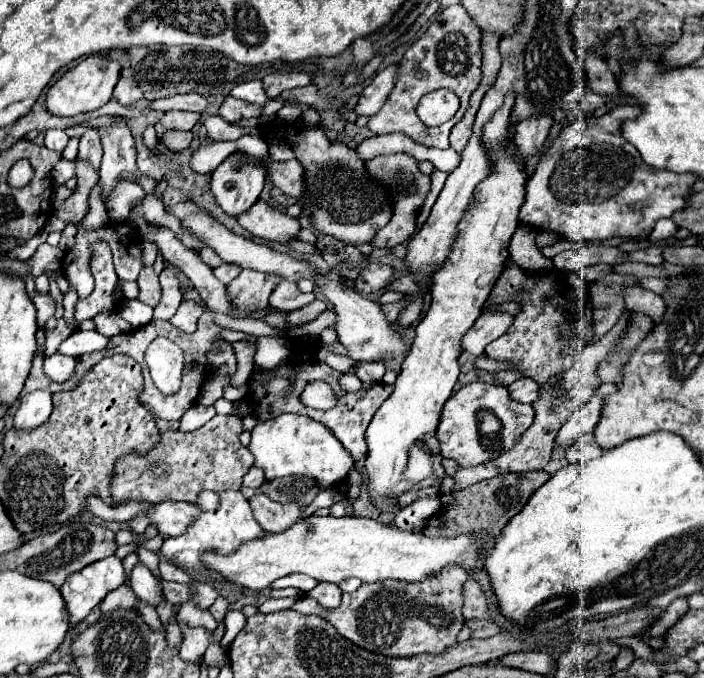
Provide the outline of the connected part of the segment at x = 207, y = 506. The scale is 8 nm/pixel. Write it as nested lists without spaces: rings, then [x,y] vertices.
[[[213,491],[201,492],[197,501],[197,505],[202,511],[215,510],[218,508],[219,504],[219,493]]]

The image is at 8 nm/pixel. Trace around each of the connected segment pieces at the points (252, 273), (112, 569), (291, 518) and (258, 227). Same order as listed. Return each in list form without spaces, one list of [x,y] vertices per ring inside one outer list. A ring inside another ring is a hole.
[[[242,269],[240,275],[228,285],[228,291],[232,295],[232,303],[236,303],[240,311],[256,311],[268,307],[270,291],[280,281],[280,275],[262,273],[256,269]]]
[[[110,555],[96,563],[90,563],[76,575],[70,575],[60,587],[66,607],[70,611],[70,625],[82,621],[110,591],[126,581],[122,559]]]
[[[258,493],[256,497],[250,499],[250,507],[254,511],[256,521],[268,533],[280,533],[280,531],[292,527],[294,523],[304,519],[304,511],[306,511],[306,505],[278,503],[262,493]]]
[[[258,199],[248,211],[244,211],[238,217],[238,223],[252,235],[280,241],[280,243],[286,243],[288,239],[296,237],[300,229],[298,219],[288,217],[286,213],[280,213],[278,209],[270,207],[262,199]]]

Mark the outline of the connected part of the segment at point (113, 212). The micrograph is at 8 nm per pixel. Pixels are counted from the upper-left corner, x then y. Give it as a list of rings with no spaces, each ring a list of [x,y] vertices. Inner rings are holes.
[[[122,181],[120,187],[118,187],[116,191],[112,191],[110,201],[108,201],[110,219],[112,219],[114,223],[124,221],[124,219],[130,215],[134,203],[136,203],[136,201],[142,201],[144,197],[146,197],[146,193],[144,193],[144,189],[142,189],[138,183]]]

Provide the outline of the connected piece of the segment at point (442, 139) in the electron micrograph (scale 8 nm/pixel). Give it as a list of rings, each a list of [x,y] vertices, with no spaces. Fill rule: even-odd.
[[[462,5],[446,7],[424,31],[424,35],[414,41],[402,61],[400,61],[400,79],[396,83],[396,91],[388,95],[384,107],[370,117],[368,129],[374,135],[388,135],[388,133],[404,133],[406,137],[414,139],[424,147],[448,149],[448,135],[450,129],[462,119],[462,115],[470,107],[470,95],[478,89],[482,79],[482,49],[480,49],[480,27],[472,21],[472,17],[464,11]],[[434,89],[452,89],[460,97],[460,109],[448,123],[440,127],[424,127],[424,123],[416,117],[416,105],[422,95]]]

